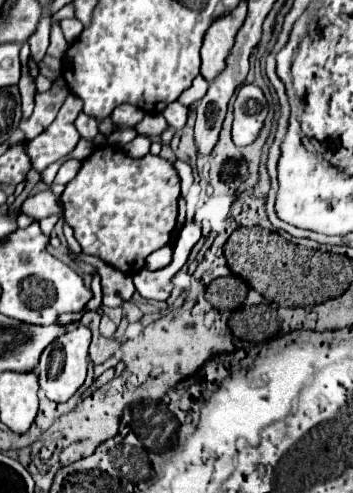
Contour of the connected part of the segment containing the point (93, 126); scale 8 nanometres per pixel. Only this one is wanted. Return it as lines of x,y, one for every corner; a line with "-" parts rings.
81,112
81,114
77,116
75,127
81,138
85,140
93,140
93,138
97,136
97,132
99,132
99,124
97,124
97,120
95,120
93,116
87,116
85,112

